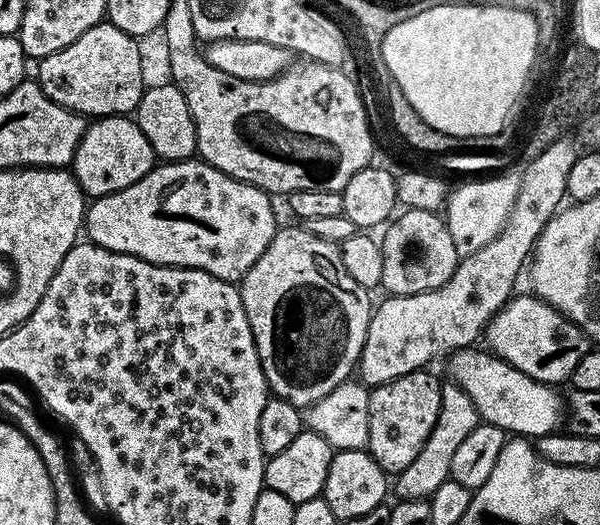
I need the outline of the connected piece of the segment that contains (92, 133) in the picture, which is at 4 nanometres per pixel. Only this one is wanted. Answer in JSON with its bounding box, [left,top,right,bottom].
[71,114,155,197]

